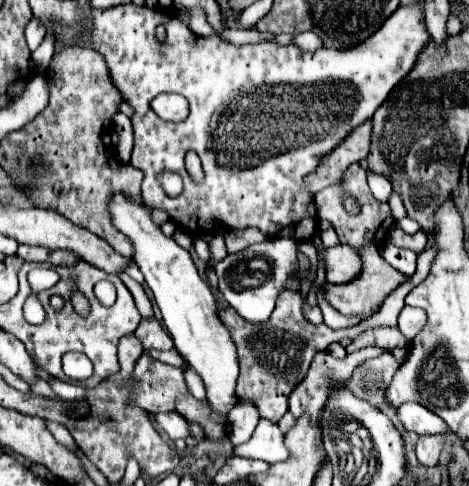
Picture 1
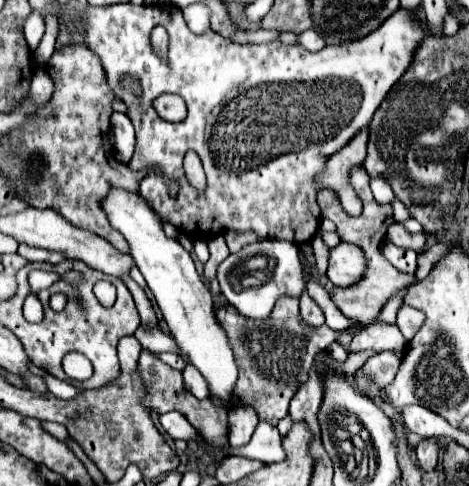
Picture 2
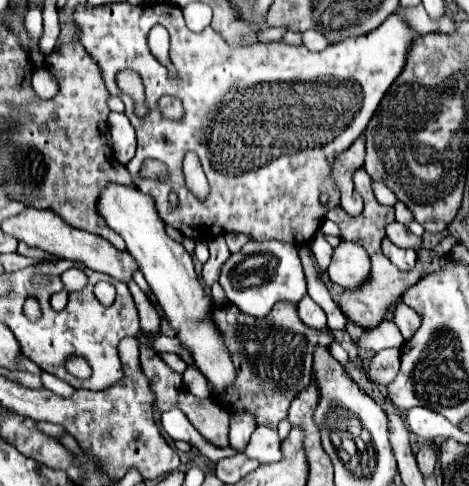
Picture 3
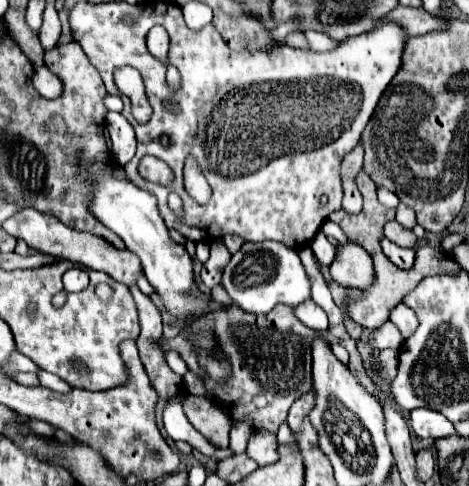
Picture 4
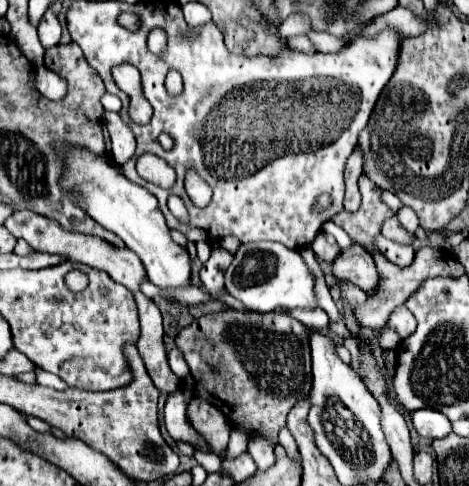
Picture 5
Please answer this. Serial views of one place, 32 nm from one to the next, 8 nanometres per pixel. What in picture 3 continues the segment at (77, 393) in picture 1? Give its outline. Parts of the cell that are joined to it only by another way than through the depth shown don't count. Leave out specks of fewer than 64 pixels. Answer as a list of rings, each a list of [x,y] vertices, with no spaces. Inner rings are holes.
[[[48,372],[42,374],[42,384],[44,384],[44,388],[48,388],[50,392],[54,392],[58,396],[72,396],[76,392],[76,388],[72,388],[64,380],[60,380],[60,378],[56,378],[56,376],[48,374]]]

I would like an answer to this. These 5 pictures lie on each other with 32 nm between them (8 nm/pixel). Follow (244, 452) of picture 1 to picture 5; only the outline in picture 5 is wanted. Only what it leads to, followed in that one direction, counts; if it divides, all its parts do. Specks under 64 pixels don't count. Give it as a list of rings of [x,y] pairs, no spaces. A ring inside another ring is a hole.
[[[264,436],[250,438],[250,442],[248,442],[248,454],[254,458],[254,462],[256,462],[256,466],[260,470],[266,470],[266,468],[270,468],[276,462],[274,444],[270,440],[264,440]]]

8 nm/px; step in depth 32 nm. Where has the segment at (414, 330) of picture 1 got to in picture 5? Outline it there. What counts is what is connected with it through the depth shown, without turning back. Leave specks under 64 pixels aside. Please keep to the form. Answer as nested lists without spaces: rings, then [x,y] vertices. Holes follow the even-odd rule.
[[[406,306],[396,308],[396,310],[392,312],[388,324],[390,324],[392,328],[396,328],[402,338],[408,338],[408,336],[416,330],[416,318],[412,316],[412,312],[410,312]]]

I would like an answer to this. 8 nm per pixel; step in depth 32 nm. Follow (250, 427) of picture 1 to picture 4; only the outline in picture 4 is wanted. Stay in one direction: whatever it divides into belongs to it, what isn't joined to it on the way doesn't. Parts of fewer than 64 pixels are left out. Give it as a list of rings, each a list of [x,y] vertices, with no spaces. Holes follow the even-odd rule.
[[[240,420],[240,424],[232,422],[232,430],[230,430],[230,450],[234,454],[242,454],[246,450],[248,438],[254,430],[248,428],[248,424],[244,424],[244,420]]]

